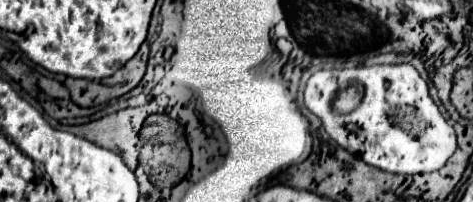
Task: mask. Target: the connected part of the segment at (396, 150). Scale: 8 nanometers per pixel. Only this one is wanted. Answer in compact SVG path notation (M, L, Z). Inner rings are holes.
M409 63L317 71L307 81L305 107L321 119L329 137L341 147L361 155L361 159L369 165L389 173L414 175L441 169L457 149L455 129L445 121L433 103L427 81L421 79L417 69ZM347 83L363 83L365 97L359 109L339 115L331 109L331 99ZM349 123L357 123L361 127L361 137L347 129Z

